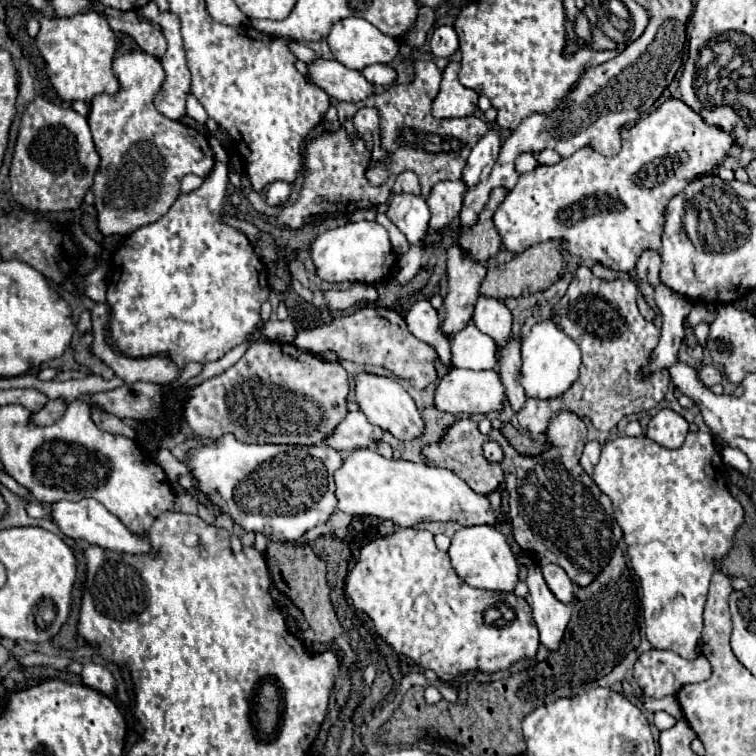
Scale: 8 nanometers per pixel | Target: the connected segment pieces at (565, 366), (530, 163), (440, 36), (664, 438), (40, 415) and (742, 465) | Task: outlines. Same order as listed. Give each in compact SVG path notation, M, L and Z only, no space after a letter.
M543 320L533 326L529 336L521 344L521 386L525 388L527 398L557 398L571 388L579 376L581 352L579 346L561 332L551 320Z
M521 154L517 160L515 160L515 168L517 168L517 172L531 172L535 166L537 166L539 162L535 160L535 156L533 154Z
M439 26L431 32L429 36L429 46L431 46L431 54L437 58L449 58L457 48L457 34L453 30L453 26Z
M663 408L649 420L645 436L649 440L657 442L659 446L679 448L687 436L687 432L689 432L687 420L683 416L679 416L677 412Z
M61 398L47 400L47 404L41 410L31 412L31 420L33 420L35 426L49 426L49 424L57 422L65 414L65 408L67 408L67 404Z
M727 446L727 448L721 450L721 458L723 458L723 462L725 462L727 466L739 470L741 474L747 474L747 472L749 472L749 460L747 460L747 456L745 456L741 450Z

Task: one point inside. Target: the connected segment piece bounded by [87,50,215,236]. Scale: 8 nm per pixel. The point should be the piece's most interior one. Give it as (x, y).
(144, 155)

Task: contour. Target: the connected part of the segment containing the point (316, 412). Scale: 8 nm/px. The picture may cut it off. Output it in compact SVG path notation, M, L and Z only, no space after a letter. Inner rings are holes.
M257 326L251 334L247 334L247 340L249 340L249 348L247 352L241 356L241 360L237 364L233 364L229 370L225 370L223 374L215 376L215 378L209 378L205 380L203 384L195 386L193 390L187 392L187 400L183 402L183 418L185 422L189 424L189 428L201 436L201 438L219 438L223 434L235 434L235 438L239 442L245 442L245 444L301 444L301 446L315 446L315 444L321 444L325 442L333 430L339 426L339 422L347 416L347 392L349 392L349 380L347 380L347 372L341 368L339 362L327 362L311 352L303 352L303 350L297 350L295 344L279 344L279 342L271 342L271 340L259 340L261 336L261 326Z

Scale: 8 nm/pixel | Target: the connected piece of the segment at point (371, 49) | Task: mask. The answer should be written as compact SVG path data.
M343 18L343 20L339 20L331 28L327 42L329 42L329 48L335 56L335 60L339 60L343 66L347 66L351 70L363 70L365 66L371 66L371 64L389 64L399 54L399 42L395 38L379 32L373 24L369 24L363 18Z

